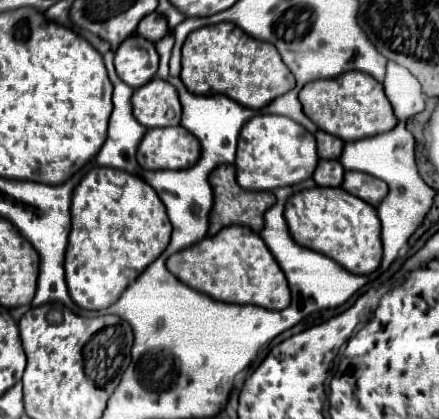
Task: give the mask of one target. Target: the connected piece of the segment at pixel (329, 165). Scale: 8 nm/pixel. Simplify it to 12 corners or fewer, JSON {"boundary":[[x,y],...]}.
{"boundary":[[319,160],[317,186],[337,188],[345,168],[339,160]]}

